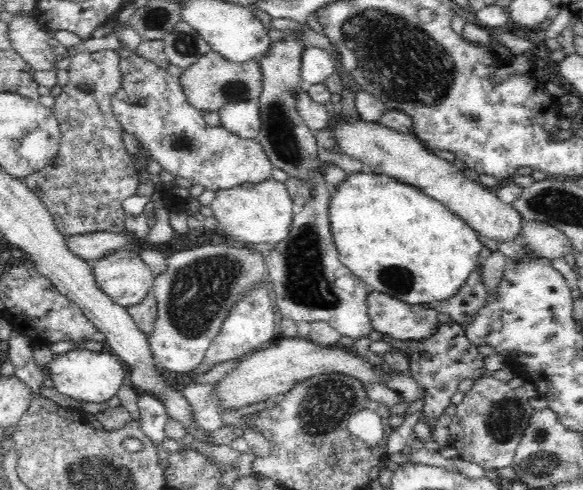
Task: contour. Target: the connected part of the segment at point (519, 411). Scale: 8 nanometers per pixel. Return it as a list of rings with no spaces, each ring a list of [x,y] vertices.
[[[493,376],[475,380],[471,390],[457,405],[448,426],[450,443],[459,452],[458,458],[481,466],[485,472],[513,466],[516,450],[535,411],[529,401],[517,397],[515,389],[511,389],[507,382]]]

